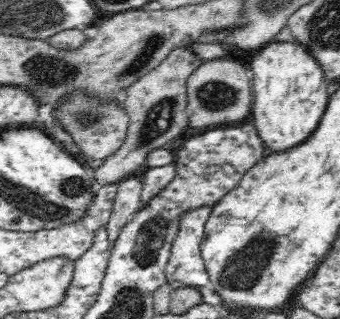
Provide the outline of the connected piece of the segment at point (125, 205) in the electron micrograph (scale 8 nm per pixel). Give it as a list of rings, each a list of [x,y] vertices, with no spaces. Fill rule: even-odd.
[[[140,176],[129,177],[120,182],[117,197],[113,201],[111,217],[106,225],[108,231],[109,251],[113,251],[115,239],[123,225],[135,216],[140,209],[142,195],[142,180]]]

